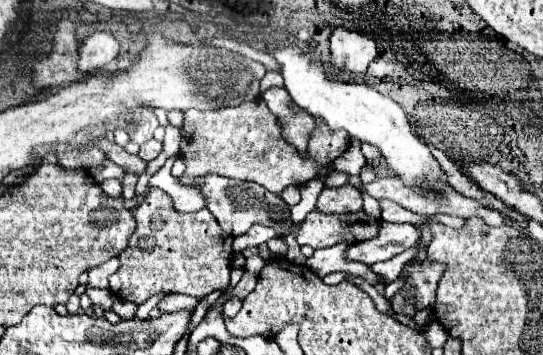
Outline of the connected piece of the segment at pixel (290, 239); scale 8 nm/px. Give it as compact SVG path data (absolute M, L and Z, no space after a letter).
M300 224L294 226L294 230L288 236L284 237L289 247L286 253L286 259L293 264L305 265L307 259L301 253L300 245L296 242L296 232L298 232L298 228L300 228Z

